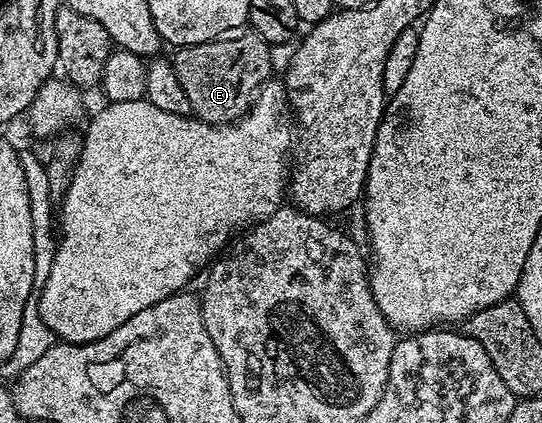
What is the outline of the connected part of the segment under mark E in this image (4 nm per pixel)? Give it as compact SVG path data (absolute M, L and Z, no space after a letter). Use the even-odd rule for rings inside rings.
M239 29L221 39L177 48L173 52L172 62L176 77L179 78L180 85L184 87L188 100L191 101L193 114L206 123L237 123L254 103L258 88L263 87L266 80L271 78L270 48L271 44L252 29Z

